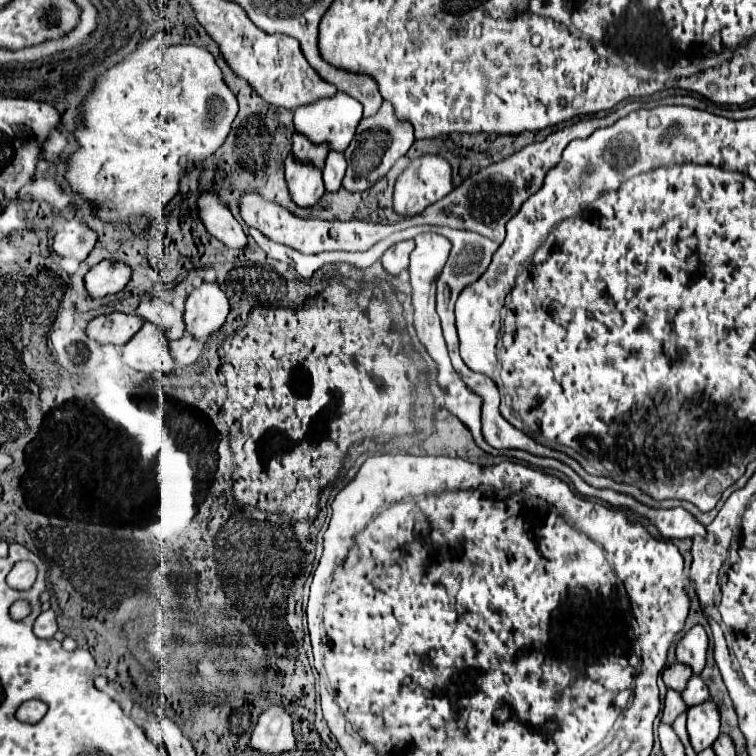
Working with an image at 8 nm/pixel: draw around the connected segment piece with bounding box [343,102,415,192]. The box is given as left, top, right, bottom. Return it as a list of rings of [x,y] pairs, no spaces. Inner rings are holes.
[[[383,102],[381,108],[377,110],[377,114],[363,118],[359,122],[355,140],[345,150],[347,172],[345,172],[345,178],[343,178],[343,186],[349,192],[363,192],[363,190],[371,188],[381,176],[385,176],[389,172],[389,168],[395,164],[397,158],[407,154],[407,150],[411,148],[413,142],[415,142],[413,126],[409,126],[409,122],[401,122],[393,114],[393,104]]]

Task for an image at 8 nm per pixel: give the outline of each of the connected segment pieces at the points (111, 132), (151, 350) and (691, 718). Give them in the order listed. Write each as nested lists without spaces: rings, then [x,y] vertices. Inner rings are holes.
[[[155,38],[147,40],[121,64],[107,70],[97,80],[93,94],[85,100],[83,126],[75,130],[81,148],[71,156],[67,178],[75,192],[97,204],[95,212],[101,220],[141,228],[141,214],[155,220],[177,194],[179,176],[183,174],[179,160],[189,154],[189,160],[197,164],[211,156],[225,142],[235,116],[237,98],[225,84],[213,54],[199,46],[167,46],[155,50]]]
[[[145,322],[145,326],[123,346],[123,362],[131,368],[147,374],[175,374],[177,364],[169,342],[161,334],[159,326]]]
[[[709,700],[687,710],[687,732],[695,752],[701,752],[715,742],[719,736],[719,724],[721,716],[717,714],[717,706],[713,706]]]

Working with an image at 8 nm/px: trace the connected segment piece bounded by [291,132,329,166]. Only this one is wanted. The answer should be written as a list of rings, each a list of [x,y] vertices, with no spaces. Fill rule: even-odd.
[[[293,134],[293,140],[291,140],[291,150],[295,154],[295,158],[299,160],[305,160],[305,162],[313,162],[317,166],[323,166],[325,158],[327,158],[327,152],[329,152],[329,146],[317,146],[317,144],[311,144],[309,138],[305,138],[303,134]]]

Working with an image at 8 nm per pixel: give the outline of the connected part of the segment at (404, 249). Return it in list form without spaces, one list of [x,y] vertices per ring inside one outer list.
[[[401,240],[397,244],[393,244],[381,258],[383,262],[383,268],[389,272],[389,274],[399,274],[403,272],[407,266],[409,266],[409,254],[411,250],[415,248],[413,240]]]

